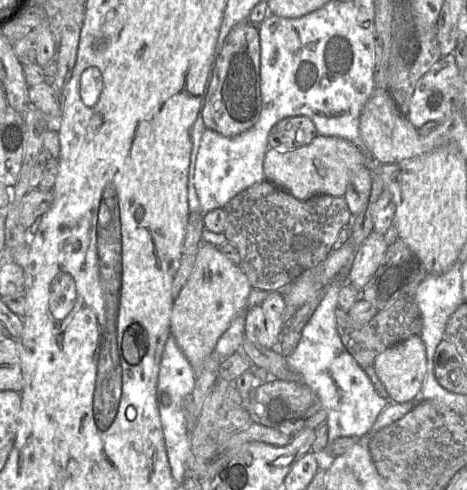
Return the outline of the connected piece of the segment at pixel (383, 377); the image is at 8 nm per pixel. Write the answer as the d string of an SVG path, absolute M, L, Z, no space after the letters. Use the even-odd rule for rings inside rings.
M412 336L387 348L374 360L373 367L390 397L389 403L410 402L420 393L427 371L426 348L420 336Z

